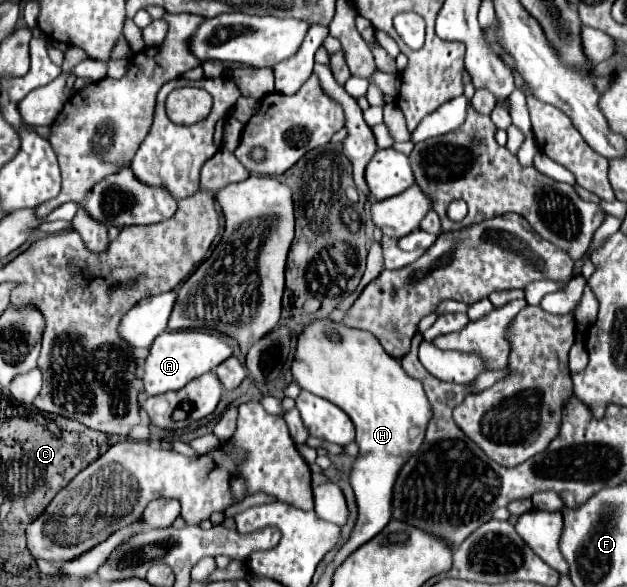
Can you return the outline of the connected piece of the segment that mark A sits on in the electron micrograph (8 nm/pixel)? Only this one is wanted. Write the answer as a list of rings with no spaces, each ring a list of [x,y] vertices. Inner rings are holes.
[[[164,331],[154,339],[150,353],[144,363],[144,393],[146,395],[162,395],[168,391],[178,391],[188,385],[192,379],[214,371],[222,361],[232,355],[232,347],[210,331]]]

